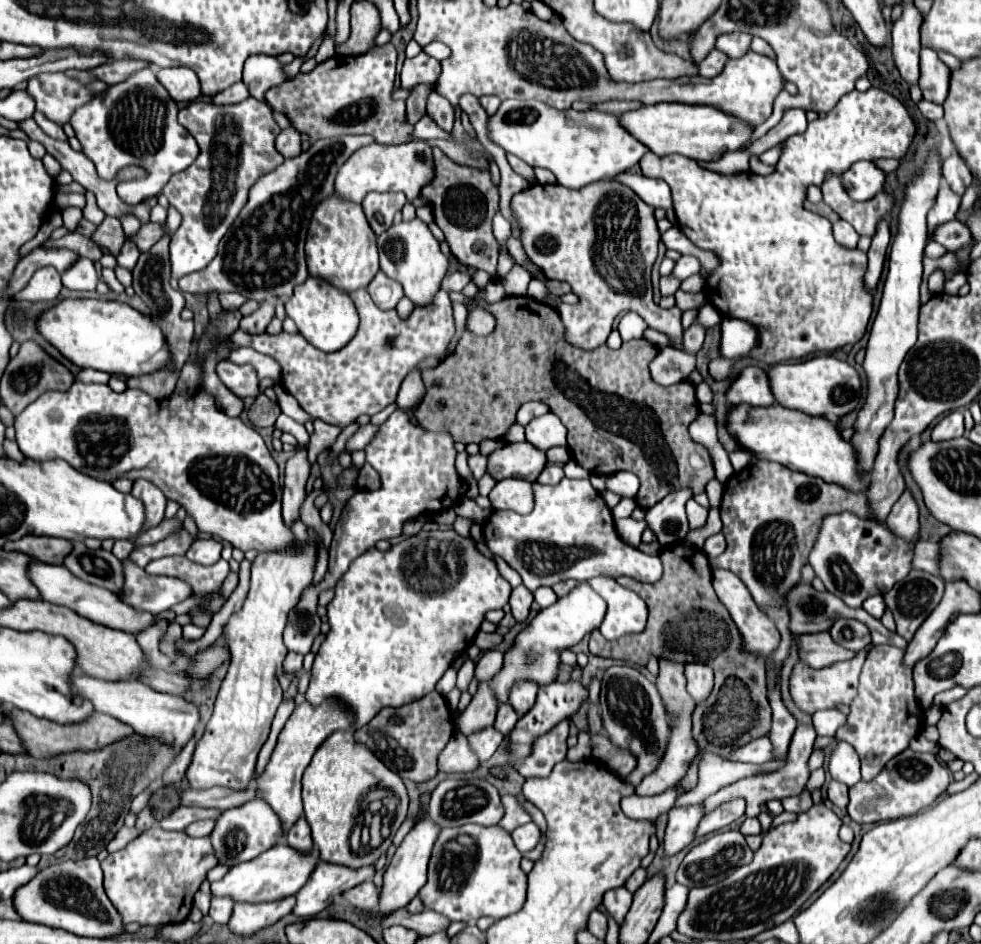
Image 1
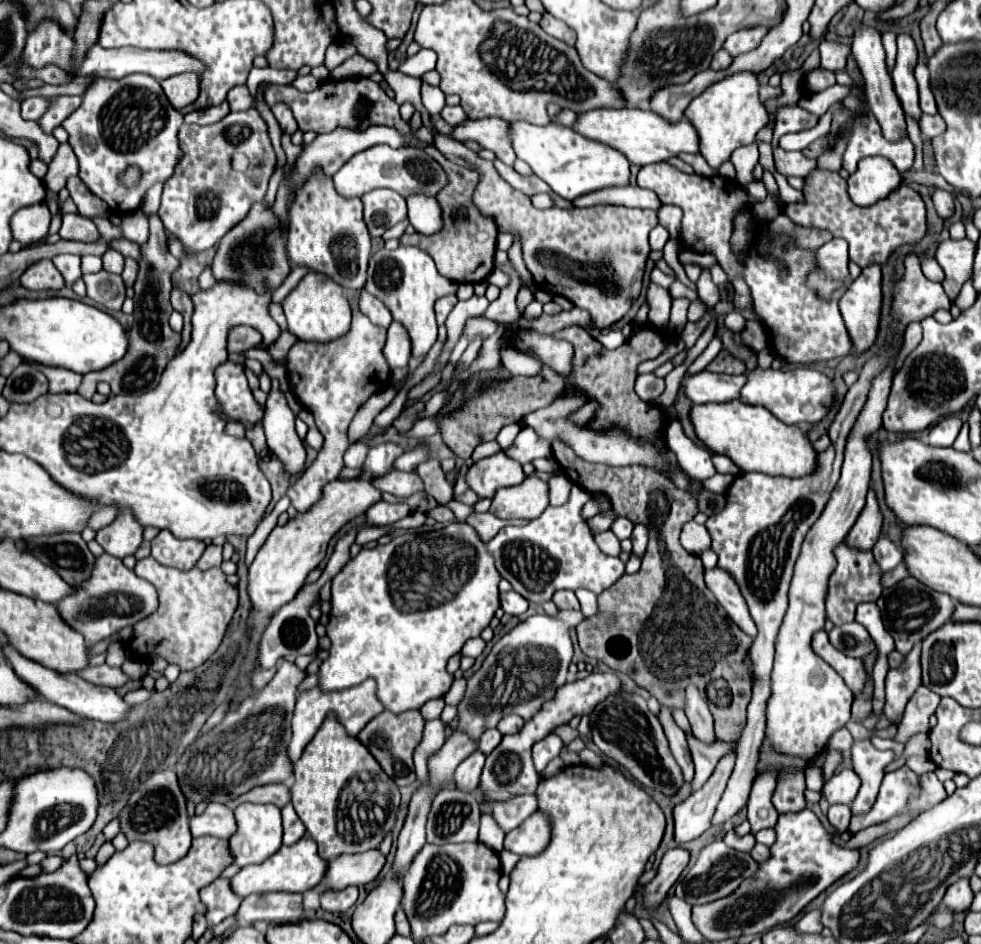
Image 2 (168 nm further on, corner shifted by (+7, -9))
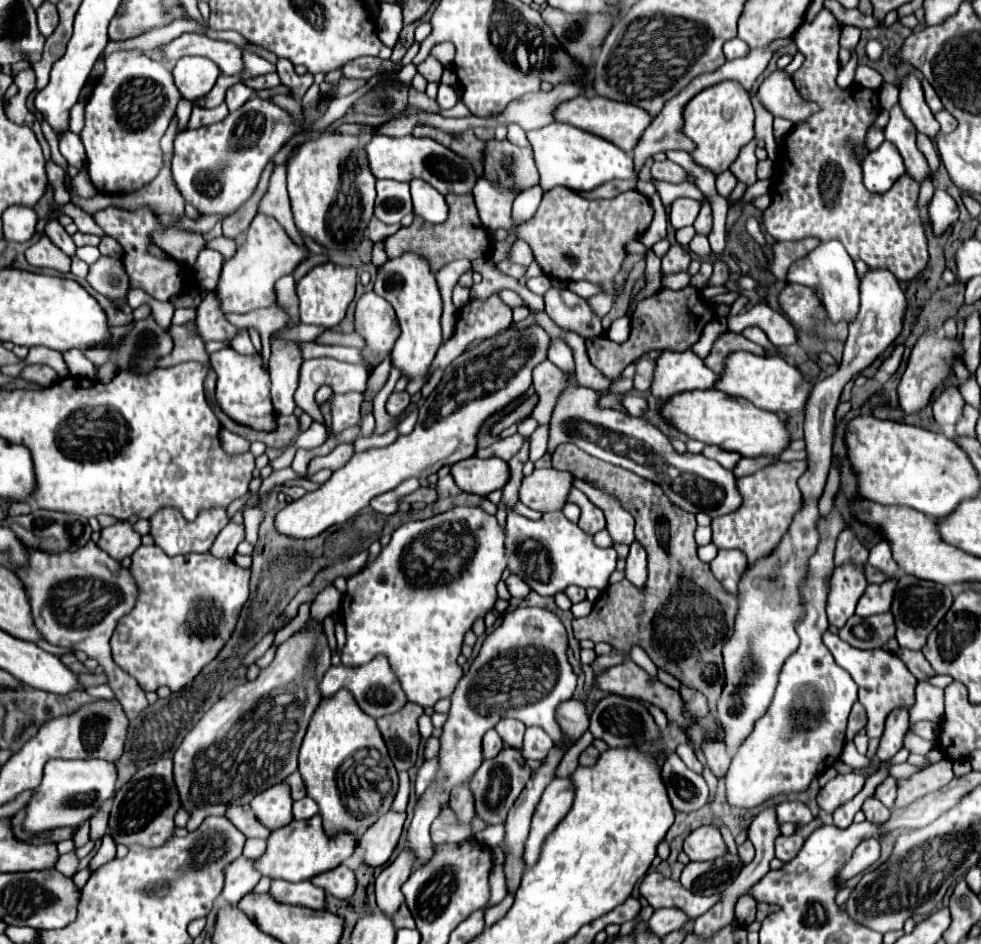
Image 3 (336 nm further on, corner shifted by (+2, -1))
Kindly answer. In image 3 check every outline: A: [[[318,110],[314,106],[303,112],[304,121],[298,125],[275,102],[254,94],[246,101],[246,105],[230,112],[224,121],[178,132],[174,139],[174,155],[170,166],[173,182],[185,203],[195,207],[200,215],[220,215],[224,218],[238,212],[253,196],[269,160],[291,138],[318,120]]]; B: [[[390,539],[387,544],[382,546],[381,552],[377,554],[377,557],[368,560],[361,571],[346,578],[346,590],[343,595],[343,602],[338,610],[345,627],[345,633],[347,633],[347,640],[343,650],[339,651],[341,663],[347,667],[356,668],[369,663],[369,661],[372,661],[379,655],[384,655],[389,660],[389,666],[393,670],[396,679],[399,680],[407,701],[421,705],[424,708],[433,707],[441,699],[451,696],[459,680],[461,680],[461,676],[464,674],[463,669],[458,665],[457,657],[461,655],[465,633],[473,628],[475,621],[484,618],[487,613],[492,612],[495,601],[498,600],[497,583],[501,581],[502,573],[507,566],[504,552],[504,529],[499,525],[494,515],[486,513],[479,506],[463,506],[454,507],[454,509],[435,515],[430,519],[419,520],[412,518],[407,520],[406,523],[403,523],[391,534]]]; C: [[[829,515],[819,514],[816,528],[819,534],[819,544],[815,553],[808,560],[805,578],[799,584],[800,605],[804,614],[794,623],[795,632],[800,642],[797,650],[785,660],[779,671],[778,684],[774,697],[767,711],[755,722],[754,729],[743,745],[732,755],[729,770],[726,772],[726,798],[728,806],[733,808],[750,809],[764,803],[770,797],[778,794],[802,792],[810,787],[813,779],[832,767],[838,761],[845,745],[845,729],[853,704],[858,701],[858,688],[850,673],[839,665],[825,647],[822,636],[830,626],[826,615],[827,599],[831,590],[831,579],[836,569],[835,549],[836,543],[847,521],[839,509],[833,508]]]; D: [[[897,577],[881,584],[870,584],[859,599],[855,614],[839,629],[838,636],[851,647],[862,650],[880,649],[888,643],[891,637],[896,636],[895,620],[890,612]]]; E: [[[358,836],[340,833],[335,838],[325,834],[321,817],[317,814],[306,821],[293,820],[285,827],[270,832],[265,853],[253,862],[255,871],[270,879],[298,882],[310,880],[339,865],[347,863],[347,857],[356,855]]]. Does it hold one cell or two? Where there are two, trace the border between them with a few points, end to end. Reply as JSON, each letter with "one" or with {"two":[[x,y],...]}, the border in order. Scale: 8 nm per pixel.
{"A":"one","B":"one","C":"one","D":{"two":[[889,612],[880,612],[864,617],[855,614]]},"E":"one"}

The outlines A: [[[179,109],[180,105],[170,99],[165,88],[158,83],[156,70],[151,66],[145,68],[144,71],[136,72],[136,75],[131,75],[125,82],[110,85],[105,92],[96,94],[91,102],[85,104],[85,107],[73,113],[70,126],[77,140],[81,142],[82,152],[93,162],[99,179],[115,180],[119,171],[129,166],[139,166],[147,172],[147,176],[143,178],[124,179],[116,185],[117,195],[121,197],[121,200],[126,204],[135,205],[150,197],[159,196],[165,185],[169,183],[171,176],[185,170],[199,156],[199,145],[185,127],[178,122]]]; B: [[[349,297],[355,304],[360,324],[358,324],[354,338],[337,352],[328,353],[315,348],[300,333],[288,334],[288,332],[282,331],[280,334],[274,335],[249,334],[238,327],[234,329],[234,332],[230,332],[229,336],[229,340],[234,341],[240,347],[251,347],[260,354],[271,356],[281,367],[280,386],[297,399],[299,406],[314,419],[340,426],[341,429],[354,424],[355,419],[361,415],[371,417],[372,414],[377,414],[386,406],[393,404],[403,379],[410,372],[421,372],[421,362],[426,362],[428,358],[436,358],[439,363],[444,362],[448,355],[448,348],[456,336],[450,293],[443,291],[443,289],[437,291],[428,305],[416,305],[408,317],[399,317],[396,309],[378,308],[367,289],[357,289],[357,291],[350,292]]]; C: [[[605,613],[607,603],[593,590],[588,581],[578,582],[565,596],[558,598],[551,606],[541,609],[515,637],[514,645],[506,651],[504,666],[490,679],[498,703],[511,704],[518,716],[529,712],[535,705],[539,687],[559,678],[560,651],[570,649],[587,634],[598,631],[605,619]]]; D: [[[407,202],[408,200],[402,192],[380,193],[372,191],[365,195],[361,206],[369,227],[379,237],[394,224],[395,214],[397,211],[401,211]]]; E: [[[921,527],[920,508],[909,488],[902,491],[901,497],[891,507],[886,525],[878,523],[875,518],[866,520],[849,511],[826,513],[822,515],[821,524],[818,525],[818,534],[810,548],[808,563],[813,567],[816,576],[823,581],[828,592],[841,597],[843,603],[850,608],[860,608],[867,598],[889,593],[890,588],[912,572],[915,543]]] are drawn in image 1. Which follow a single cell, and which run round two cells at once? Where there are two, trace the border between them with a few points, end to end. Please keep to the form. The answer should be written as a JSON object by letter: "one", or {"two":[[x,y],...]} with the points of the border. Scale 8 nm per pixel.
{"A":"one","B":"one","C":{"two":[[540,686],[532,679],[517,679],[509,689],[508,702]]},"D":"one","E":{"two":[[885,527],[905,539],[911,540],[916,538]]}}

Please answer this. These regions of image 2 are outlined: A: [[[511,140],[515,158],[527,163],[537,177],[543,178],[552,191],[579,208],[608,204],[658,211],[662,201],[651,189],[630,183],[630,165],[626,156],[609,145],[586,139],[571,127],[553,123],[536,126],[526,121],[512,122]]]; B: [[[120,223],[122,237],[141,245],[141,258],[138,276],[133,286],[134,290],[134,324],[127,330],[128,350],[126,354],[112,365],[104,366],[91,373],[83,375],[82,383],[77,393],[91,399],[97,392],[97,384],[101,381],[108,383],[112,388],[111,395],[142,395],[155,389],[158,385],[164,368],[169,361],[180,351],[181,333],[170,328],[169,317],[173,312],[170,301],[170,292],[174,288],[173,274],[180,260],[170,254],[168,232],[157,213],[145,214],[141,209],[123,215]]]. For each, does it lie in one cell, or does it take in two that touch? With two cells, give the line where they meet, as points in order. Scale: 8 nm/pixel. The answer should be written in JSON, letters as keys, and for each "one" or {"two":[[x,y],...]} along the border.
{"A":{"two":[[628,184],[599,188],[581,194],[573,202]]},"B":{"two":[[147,214],[148,237],[141,245]]}}

